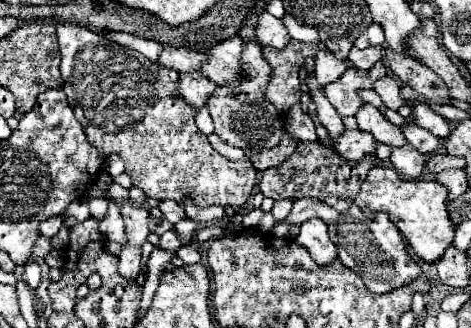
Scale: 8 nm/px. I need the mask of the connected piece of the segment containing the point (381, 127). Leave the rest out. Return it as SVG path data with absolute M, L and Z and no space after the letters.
M364 104L356 112L356 120L358 120L358 128L360 130L368 130L378 142L384 142L384 144L390 144L390 146L402 146L402 144L406 144L406 138L404 138L402 130L398 126L394 126L372 104Z

